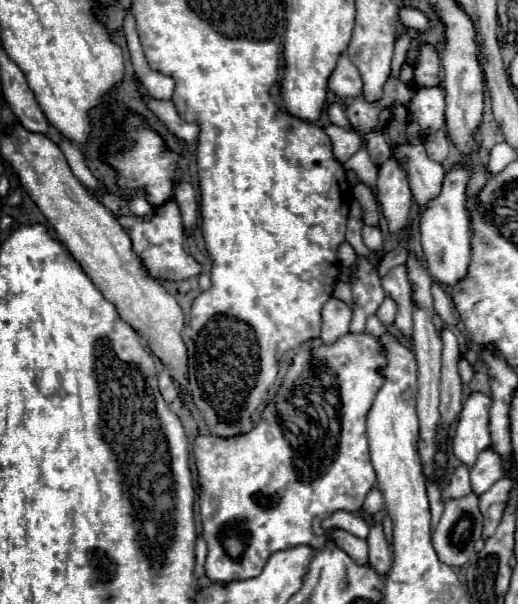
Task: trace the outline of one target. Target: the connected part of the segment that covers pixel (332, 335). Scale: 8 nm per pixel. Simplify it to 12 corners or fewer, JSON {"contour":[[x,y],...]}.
{"contour":[[331,297],[323,307],[321,341],[349,331],[351,309]]}

